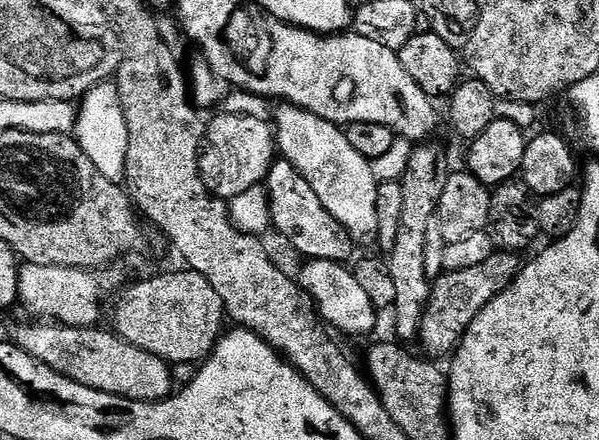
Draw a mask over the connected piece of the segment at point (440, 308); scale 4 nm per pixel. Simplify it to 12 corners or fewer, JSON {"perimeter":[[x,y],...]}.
{"perimeter":[[517,252],[433,278],[416,338],[449,358],[518,275]]}

